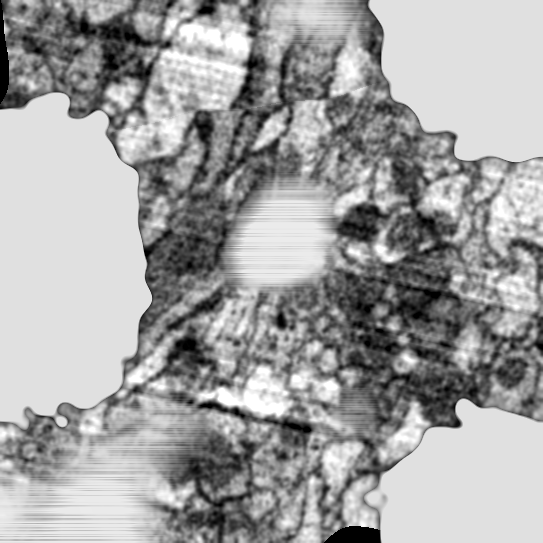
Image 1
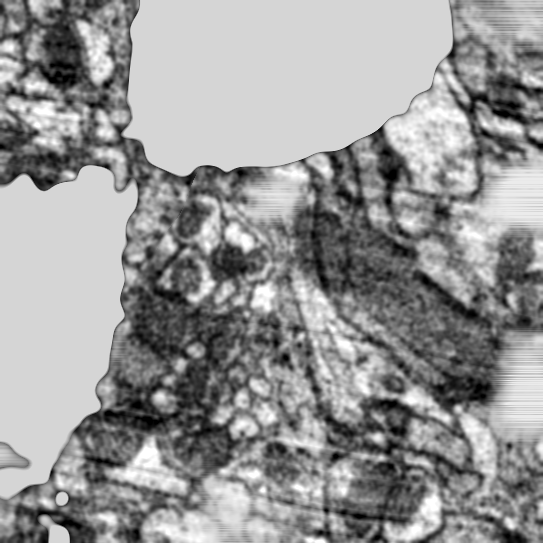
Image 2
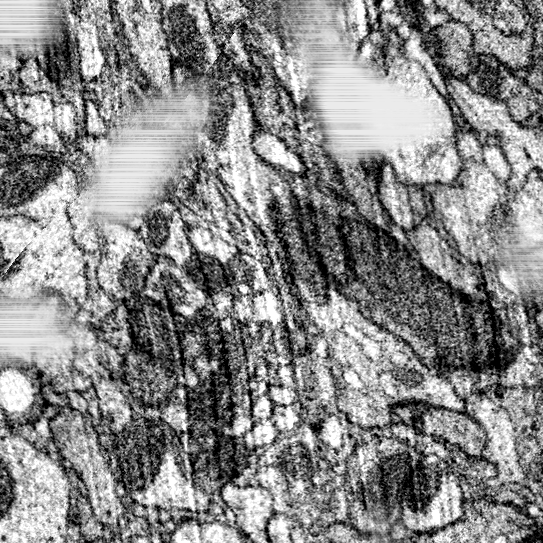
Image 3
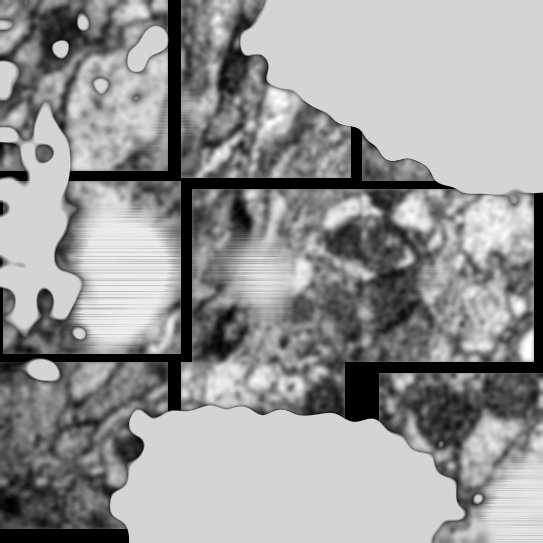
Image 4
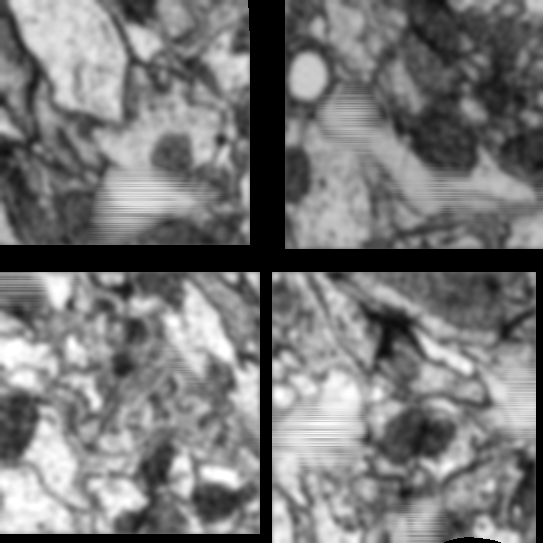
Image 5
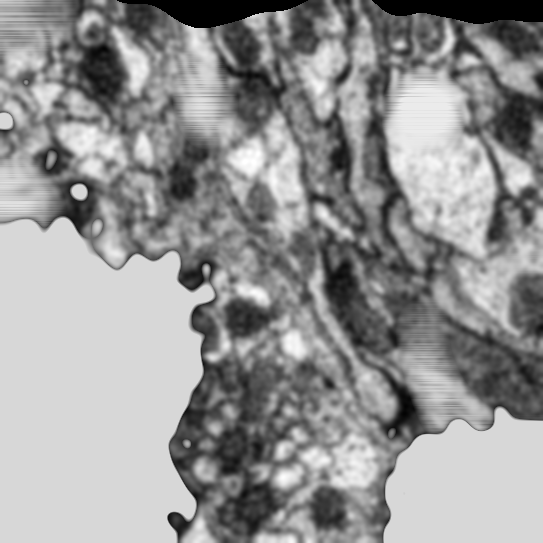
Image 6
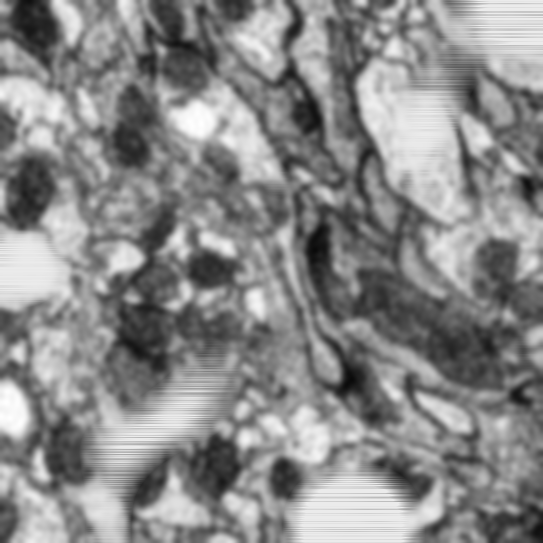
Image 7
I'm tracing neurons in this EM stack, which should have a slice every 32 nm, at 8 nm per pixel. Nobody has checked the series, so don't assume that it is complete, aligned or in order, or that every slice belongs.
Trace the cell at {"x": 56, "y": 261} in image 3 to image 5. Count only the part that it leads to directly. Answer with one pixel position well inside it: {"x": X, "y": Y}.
{"x": 5, "y": 511}

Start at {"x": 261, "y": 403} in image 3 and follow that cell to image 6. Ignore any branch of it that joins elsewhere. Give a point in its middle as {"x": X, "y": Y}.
{"x": 285, "y": 450}

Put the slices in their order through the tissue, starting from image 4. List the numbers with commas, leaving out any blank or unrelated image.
4, 7, 6, 5, 1, 2, 3

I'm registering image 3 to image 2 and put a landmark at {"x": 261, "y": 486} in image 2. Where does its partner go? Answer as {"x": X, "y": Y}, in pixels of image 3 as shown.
{"x": 279, "y": 485}

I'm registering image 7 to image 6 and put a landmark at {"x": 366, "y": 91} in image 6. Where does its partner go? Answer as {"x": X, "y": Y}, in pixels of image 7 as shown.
{"x": 329, "y": 48}

